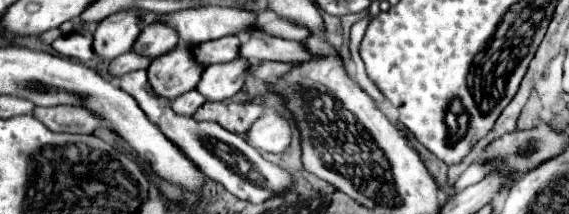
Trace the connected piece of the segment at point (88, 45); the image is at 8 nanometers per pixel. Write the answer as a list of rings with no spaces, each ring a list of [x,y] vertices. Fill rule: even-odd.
[[[81,30],[81,32],[71,32],[53,42],[53,48],[65,56],[65,58],[75,58],[79,62],[89,62],[95,58],[93,52],[93,32]]]

